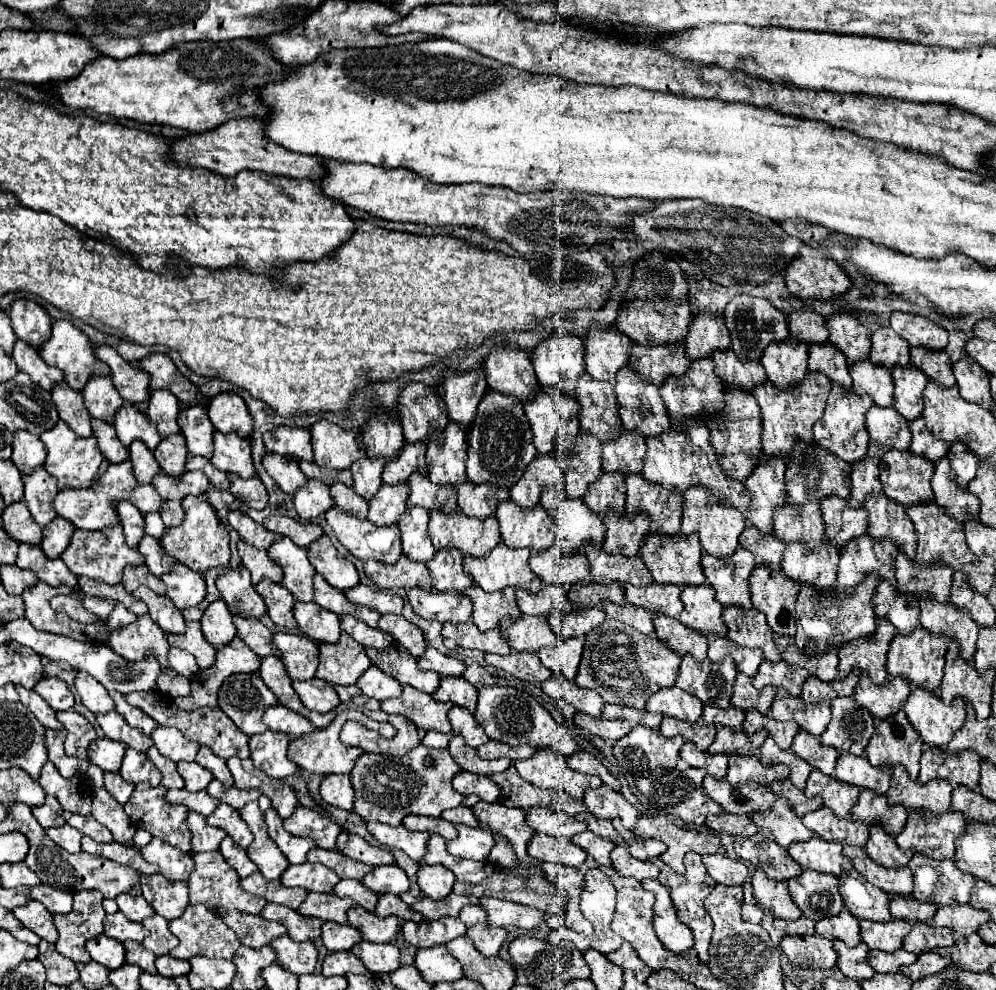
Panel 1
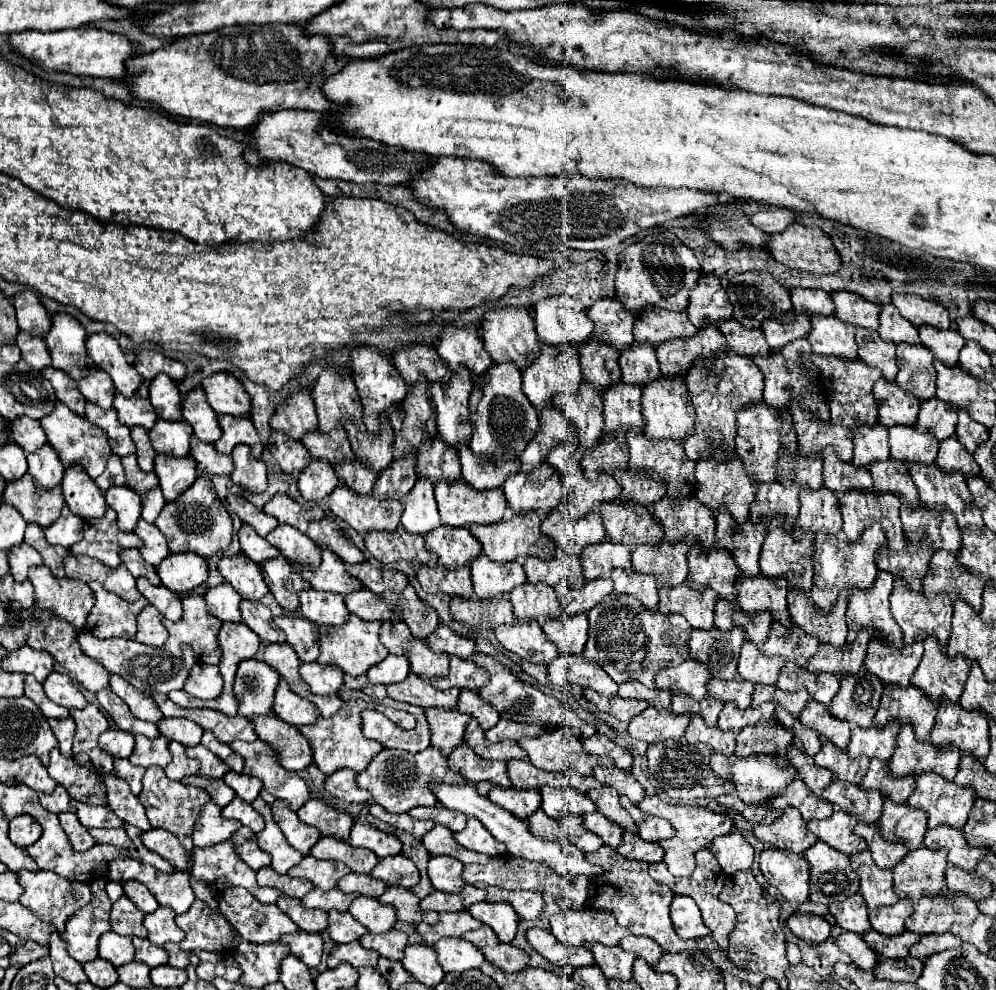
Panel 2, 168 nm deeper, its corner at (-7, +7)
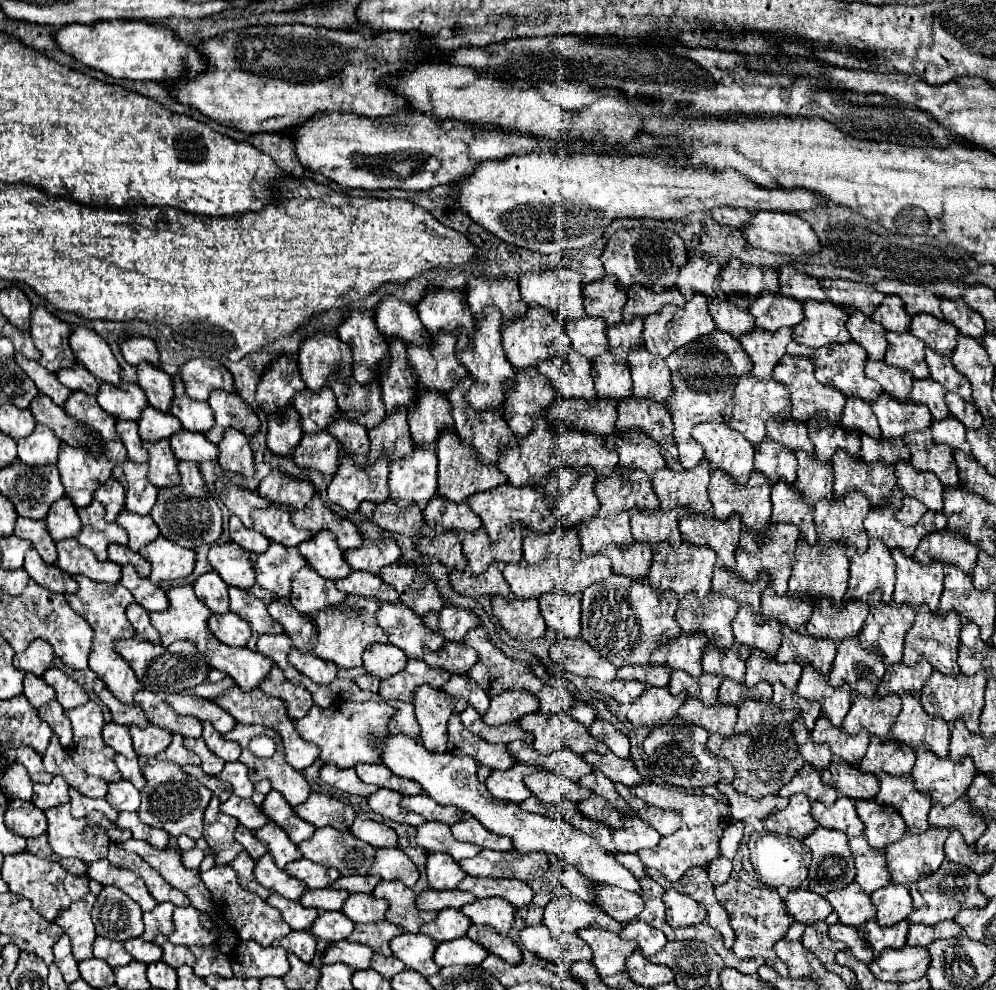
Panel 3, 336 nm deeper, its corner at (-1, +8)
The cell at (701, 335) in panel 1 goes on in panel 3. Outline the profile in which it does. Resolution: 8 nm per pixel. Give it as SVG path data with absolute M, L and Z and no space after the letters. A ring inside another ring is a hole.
M689 256L687 264L681 266L677 276L677 290L689 300L695 292L703 292L707 298L719 296L721 264L713 256Z

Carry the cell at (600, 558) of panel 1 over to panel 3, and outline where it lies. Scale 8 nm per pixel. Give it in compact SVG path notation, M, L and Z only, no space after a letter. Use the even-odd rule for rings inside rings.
M615 466L615 472L611 472L605 478L599 478L595 482L595 494L601 502L601 516L609 516L613 512L623 512L623 510L657 510L659 508L659 500L653 492L651 480L643 470L633 470L633 468L621 468Z

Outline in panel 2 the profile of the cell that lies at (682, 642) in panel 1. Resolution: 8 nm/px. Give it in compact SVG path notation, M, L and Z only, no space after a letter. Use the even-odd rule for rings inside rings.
M689 587L659 589L659 611L663 615L683 615L691 629L713 629L715 601L713 593L697 597L697 593L689 593Z

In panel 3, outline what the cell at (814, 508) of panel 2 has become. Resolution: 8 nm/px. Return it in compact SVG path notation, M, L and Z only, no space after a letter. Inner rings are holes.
M797 450L797 492L809 504L815 500L833 498L833 466L831 462L819 462L815 456L809 456L805 450Z

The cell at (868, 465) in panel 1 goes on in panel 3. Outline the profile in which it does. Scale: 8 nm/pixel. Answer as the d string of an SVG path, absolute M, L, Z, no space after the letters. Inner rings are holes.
M847 398L847 404L845 404L839 420L847 428L855 428L857 432L867 432L871 436L881 436L875 414L871 412L871 406L865 400Z

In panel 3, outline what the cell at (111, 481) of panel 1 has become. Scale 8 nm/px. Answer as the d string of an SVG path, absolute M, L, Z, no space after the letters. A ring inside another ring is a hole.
M61 444L57 468L65 486L65 496L69 496L77 508L83 508L91 502L95 488L111 476L113 462L103 452L101 456L93 456L85 448Z

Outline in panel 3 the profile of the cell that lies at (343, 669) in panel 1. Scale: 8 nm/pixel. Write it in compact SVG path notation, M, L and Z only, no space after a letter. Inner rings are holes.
M347 596L341 604L333 604L331 608L323 608L315 614L319 638L313 648L317 656L323 656L323 660L331 660L337 666L343 668L355 668L361 666L363 660L363 650L369 644L375 642L387 642L387 636L383 628L377 622L377 610L379 610L379 600L373 596Z

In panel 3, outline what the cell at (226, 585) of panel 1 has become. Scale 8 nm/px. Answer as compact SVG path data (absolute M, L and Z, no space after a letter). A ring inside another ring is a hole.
M235 542L211 546L209 564L229 586L251 588L255 584L255 572L249 562L249 552L239 548Z

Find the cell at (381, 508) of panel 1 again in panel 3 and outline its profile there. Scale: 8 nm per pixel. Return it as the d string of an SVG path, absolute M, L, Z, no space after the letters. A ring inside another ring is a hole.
M399 408L397 412L387 412L385 418L369 430L369 462L375 462L383 452L391 456L405 456L413 448L407 412Z

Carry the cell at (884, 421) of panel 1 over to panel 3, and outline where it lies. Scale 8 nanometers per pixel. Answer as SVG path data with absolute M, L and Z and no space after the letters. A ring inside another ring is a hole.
M867 360L865 374L867 374L867 378L877 380L883 386L883 390L891 392L897 400L907 400L909 398L911 384L913 384L911 372L907 372L903 368L889 366L881 360L879 362L877 360Z

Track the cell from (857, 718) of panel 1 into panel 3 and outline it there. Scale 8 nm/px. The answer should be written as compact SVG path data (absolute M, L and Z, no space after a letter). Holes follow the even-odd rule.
M853 636L839 642L829 682L835 688L847 682L851 686L853 696L875 696L885 670L887 668L883 656L875 650L865 650L859 638Z

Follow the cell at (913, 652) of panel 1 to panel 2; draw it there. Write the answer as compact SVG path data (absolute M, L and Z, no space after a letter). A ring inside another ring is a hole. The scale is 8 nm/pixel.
M895 581L893 597L891 597L891 613L893 619L899 623L903 631L903 641L913 645L917 639L925 641L927 637L935 637L939 645L945 649L951 637L951 617L953 617L953 603L945 595L937 595L933 599L925 599L923 593L913 593L905 587L905 581Z

